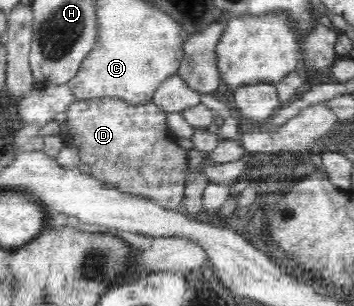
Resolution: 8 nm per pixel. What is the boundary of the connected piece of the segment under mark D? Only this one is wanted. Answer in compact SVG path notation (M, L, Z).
M97 98L77 100L67 107L69 135L61 135L63 143L79 150L81 163L77 169L81 173L91 173L91 178L103 181L107 188L119 187L118 193L137 194L145 201L153 201L161 209L174 210L185 197L185 173L187 167L187 149L175 145L177 136L169 133L165 125L165 110L153 101L134 106L121 98Z

